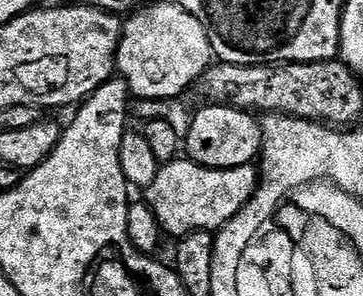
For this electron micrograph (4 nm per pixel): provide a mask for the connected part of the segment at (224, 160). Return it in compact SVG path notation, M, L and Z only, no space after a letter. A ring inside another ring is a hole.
M204 104L192 115L192 123L186 132L186 154L192 161L223 168L225 166L246 166L257 161L264 145L264 132L247 110L237 110L227 104Z

